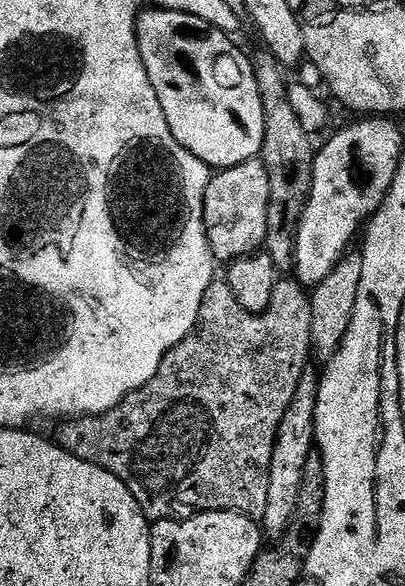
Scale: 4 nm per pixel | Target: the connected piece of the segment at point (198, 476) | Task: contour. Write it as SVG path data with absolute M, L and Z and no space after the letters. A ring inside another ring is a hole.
M291 276L280 277L275 286L273 300L269 308L260 314L249 312L237 304L237 296L228 288L226 281L216 280L209 284L205 296L201 300L201 312L197 316L197 324L191 329L191 335L172 350L168 350L163 358L161 368L157 368L157 376L149 380L141 388L137 388L129 396L121 400L109 412L85 418L72 418L64 421L59 430L58 445L68 450L77 460L85 460L89 464L97 464L97 468L105 468L105 472L113 472L133 492L133 496L141 504L143 515L148 520L174 518L182 520L196 512L205 510L232 510L238 514L247 514L250 518L261 520L265 516L265 504L269 493L269 460L273 460L273 444L277 440L277 428L281 428L281 416L285 416L285 408L289 408L289 400L293 400L293 392L297 392L297 384L301 384L301 376L312 361L311 329L313 328L313 308L308 291L302 282Z

